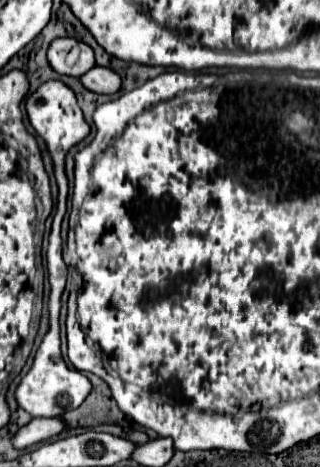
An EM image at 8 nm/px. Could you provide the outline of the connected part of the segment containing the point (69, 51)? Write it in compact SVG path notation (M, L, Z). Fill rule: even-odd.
M72 37L52 41L48 49L48 61L52 69L58 71L60 75L72 75L72 77L80 77L96 65L92 47Z

